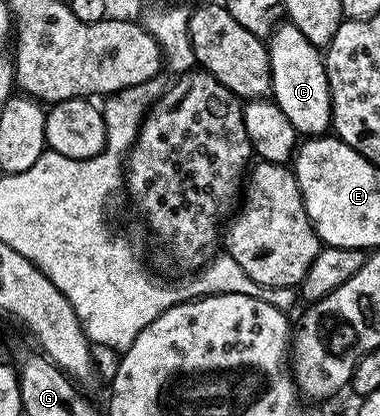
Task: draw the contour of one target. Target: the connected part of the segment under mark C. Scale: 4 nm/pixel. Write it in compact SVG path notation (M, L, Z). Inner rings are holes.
M288 23L278 24L277 28L269 34L267 38L267 48L269 50L269 66L271 67L271 90L272 100L291 119L291 127L297 129L301 135L321 135L330 128L333 108L331 107L331 95L329 94L329 84L325 74L325 58L322 50L318 46L311 44L307 35L299 31L299 27Z

